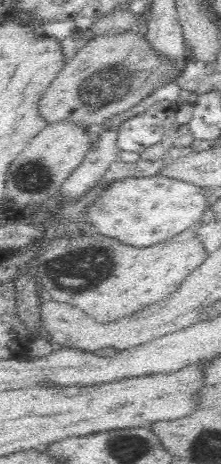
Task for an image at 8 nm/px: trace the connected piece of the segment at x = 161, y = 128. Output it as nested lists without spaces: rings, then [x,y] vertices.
[[[156,101],[144,112],[130,117],[117,130],[120,151],[141,153],[145,148],[164,141],[169,130],[176,129],[177,102]]]

